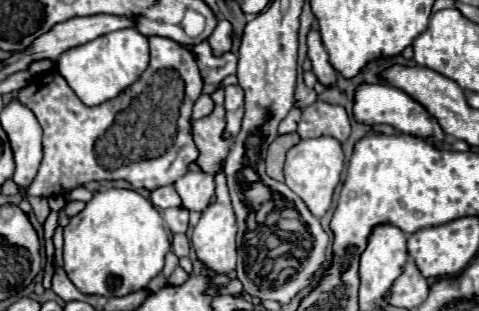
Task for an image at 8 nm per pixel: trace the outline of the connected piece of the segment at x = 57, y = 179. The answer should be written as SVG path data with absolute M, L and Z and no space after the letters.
M158 35L148 37L148 41L150 41L148 69L126 91L122 91L118 97L110 101L104 101L98 107L86 107L68 87L64 77L60 77L58 71L38 75L24 89L20 89L18 101L36 115L44 131L42 139L44 159L36 179L28 187L28 195L36 197L64 195L64 191L72 191L74 187L80 187L84 183L104 179L124 179L136 191L138 189L154 191L156 187L174 185L176 179L184 177L190 171L190 165L196 163L196 155L200 155L192 139L192 107L196 99L202 95L204 81L200 77L196 59L186 45L180 45L168 37Z

